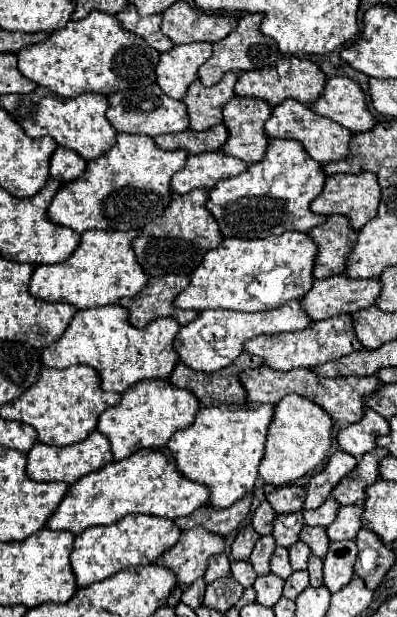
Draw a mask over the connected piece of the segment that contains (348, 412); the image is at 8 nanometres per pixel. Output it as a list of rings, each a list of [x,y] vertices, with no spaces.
[[[267,365],[259,367],[259,369],[247,369],[243,371],[241,383],[247,389],[247,397],[251,403],[277,403],[281,401],[285,395],[289,393],[297,393],[297,395],[307,395],[309,399],[313,399],[315,403],[319,403],[325,411],[329,411],[329,415],[333,417],[333,421],[337,423],[355,423],[363,419],[365,413],[365,397],[371,397],[373,391],[379,385],[377,377],[339,377],[339,379],[323,379],[319,375],[315,375],[315,371],[311,369],[291,369],[291,371],[277,371],[271,369]]]

